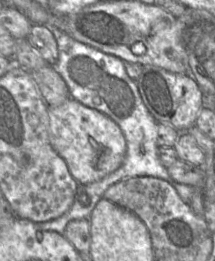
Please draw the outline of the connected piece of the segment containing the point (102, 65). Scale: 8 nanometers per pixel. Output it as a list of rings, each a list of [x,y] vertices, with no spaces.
[[[56,25],[51,27],[58,46],[58,60],[52,66],[67,84],[72,99],[81,104],[98,110],[121,128],[126,140],[126,154],[122,164],[102,179],[88,184],[80,184],[79,195],[76,195],[72,206],[61,216],[43,222],[37,222],[44,230],[64,233],[67,223],[74,219],[89,219],[96,203],[103,198],[104,192],[111,185],[138,176],[152,176],[163,179],[171,184],[181,199],[189,205],[194,192],[193,186],[174,181],[161,163],[158,155],[157,132],[158,122],[144,104],[137,83],[131,79],[125,69],[125,62],[113,55],[101,52],[83,44]]]

